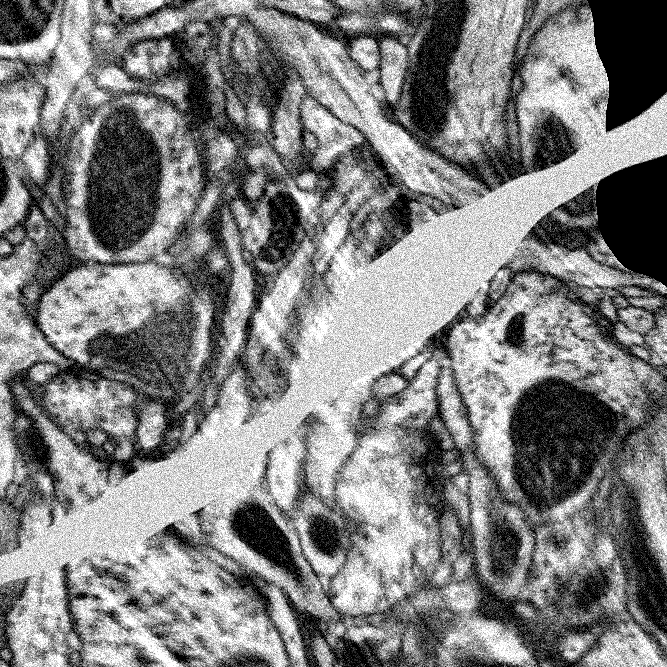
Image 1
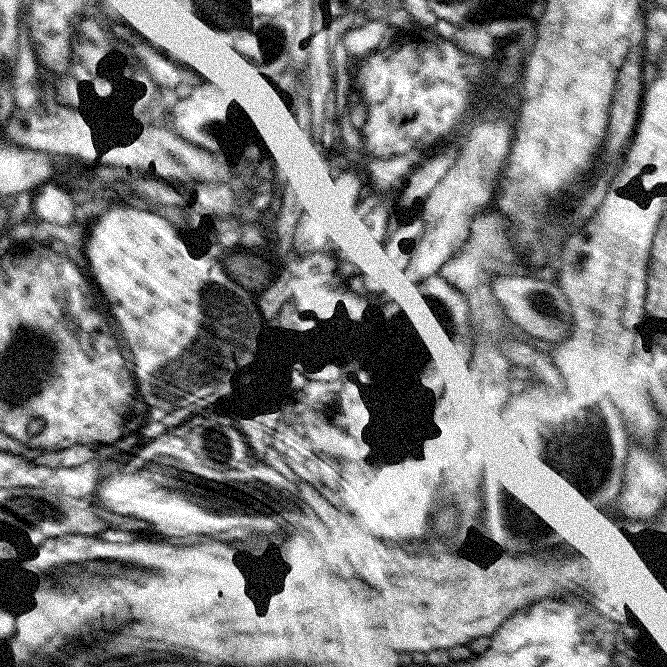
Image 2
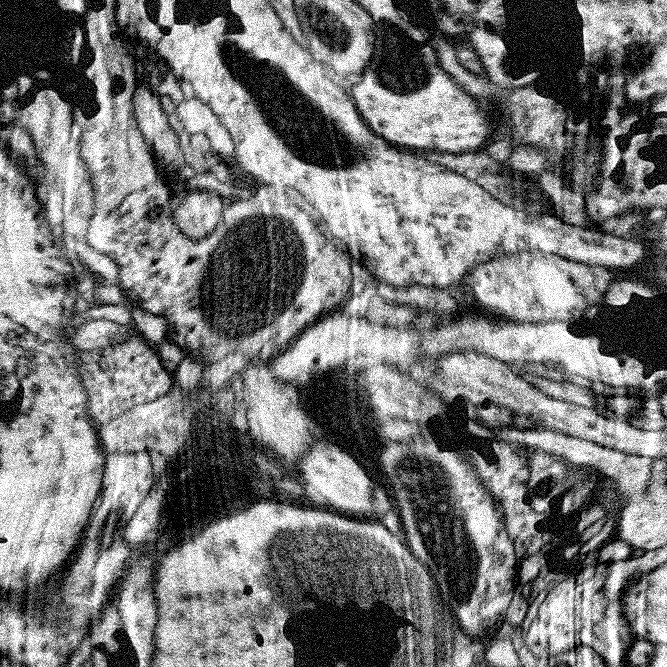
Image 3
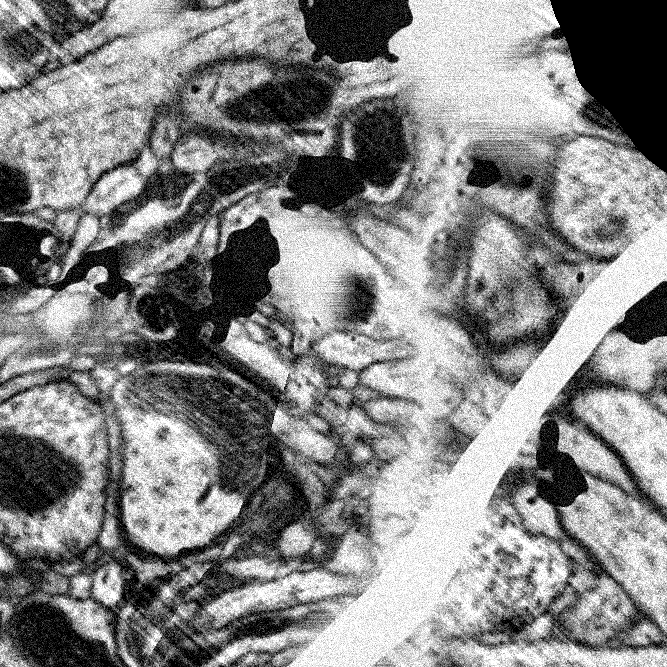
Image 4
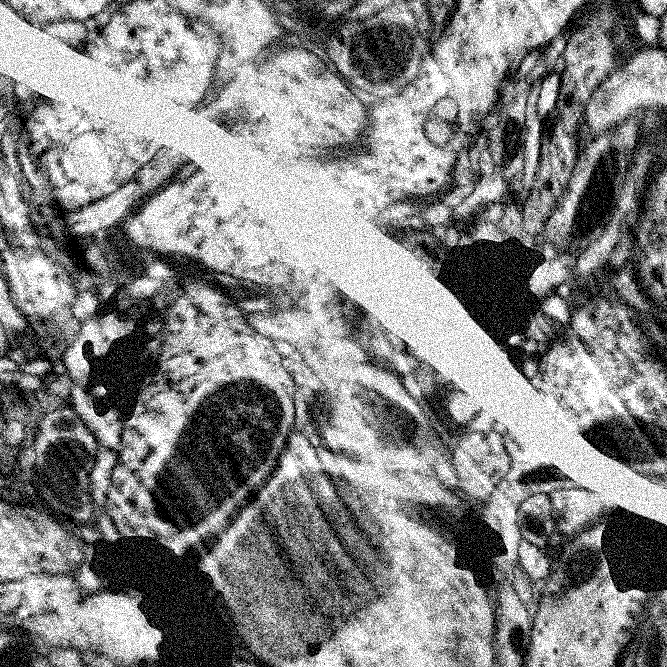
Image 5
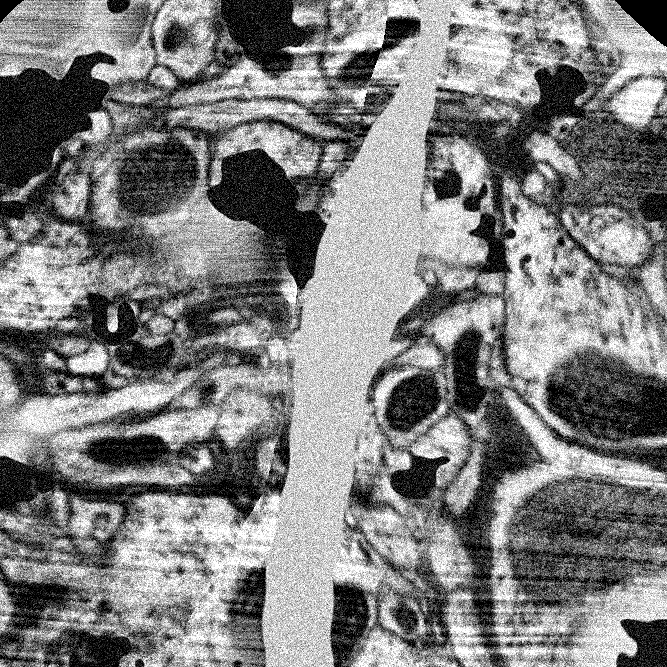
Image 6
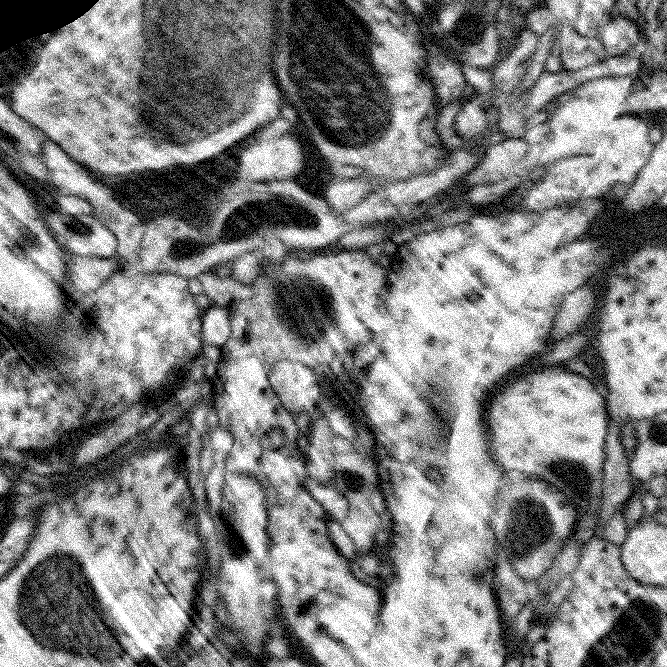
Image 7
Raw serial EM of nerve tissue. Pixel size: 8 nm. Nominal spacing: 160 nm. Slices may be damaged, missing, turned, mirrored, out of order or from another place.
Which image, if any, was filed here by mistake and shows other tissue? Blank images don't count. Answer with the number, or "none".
none

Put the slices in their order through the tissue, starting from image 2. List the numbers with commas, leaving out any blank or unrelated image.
2, 4, 1, 6, 5, 7, 3

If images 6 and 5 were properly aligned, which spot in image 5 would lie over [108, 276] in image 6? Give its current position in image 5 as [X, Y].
[473, 64]

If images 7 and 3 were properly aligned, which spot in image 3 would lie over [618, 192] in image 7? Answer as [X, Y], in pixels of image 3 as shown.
[612, 293]

